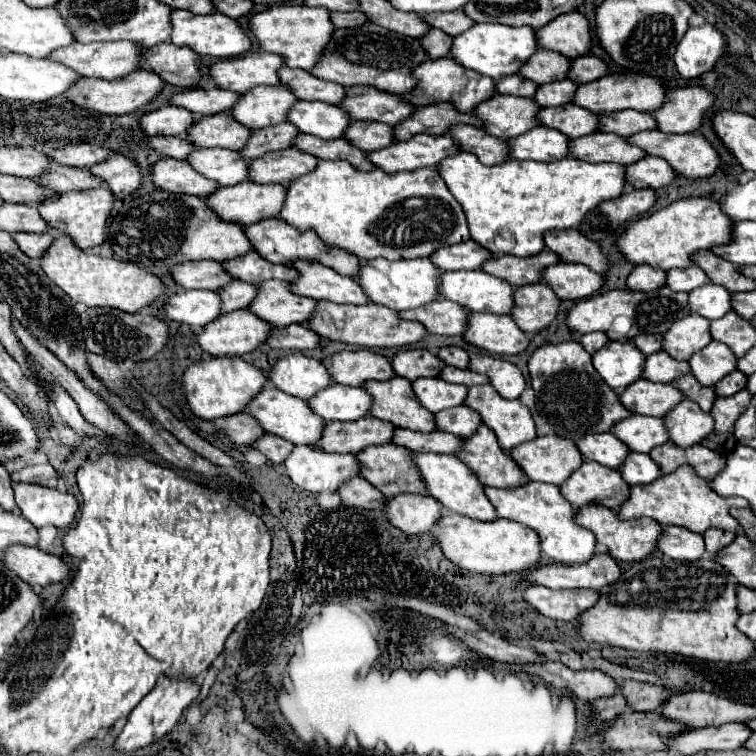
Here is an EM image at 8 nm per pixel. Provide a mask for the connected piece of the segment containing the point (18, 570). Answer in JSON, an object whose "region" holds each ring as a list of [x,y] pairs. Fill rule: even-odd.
{"region":[[[14,545],[6,551],[4,563],[34,589],[44,589],[52,583],[60,583],[70,575],[68,563],[56,555],[44,553],[38,547]]]}

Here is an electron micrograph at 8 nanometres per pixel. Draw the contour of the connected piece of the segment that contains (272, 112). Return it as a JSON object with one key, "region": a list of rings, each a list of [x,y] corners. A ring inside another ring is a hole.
{"region":[[[256,87],[242,95],[230,113],[246,127],[262,129],[288,121],[288,111],[296,103],[298,97],[288,87]]]}

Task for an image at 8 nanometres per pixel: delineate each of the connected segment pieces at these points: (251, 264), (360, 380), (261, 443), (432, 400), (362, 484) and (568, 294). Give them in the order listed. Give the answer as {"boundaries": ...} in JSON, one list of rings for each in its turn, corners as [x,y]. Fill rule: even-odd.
{"boundaries":[[[[256,251],[250,255],[244,255],[242,259],[232,259],[230,263],[222,263],[222,265],[236,279],[246,281],[246,283],[254,283],[254,285],[268,281],[268,279],[284,279],[284,281],[298,279],[298,271],[294,267],[274,265],[274,263],[262,259],[262,255],[258,255]]],[[[360,349],[360,351],[340,351],[332,355],[330,373],[334,375],[336,383],[362,387],[366,381],[388,381],[396,373],[390,361],[374,351]]],[[[264,435],[252,447],[258,449],[260,453],[264,453],[272,463],[284,463],[286,457],[294,449],[292,443],[286,443],[286,439],[278,439],[276,435]]],[[[438,377],[416,379],[412,383],[412,387],[414,387],[414,393],[420,399],[420,403],[424,407],[428,407],[428,411],[432,411],[432,413],[440,413],[442,409],[462,405],[466,401],[466,395],[468,395],[466,385],[446,383],[444,379],[438,379]]],[[[364,477],[350,479],[342,491],[338,491],[344,505],[360,507],[360,509],[386,509],[386,497],[372,485],[366,483]]],[[[558,263],[544,271],[542,281],[550,285],[562,301],[564,299],[576,301],[598,293],[606,283],[606,277],[578,263]]]]}

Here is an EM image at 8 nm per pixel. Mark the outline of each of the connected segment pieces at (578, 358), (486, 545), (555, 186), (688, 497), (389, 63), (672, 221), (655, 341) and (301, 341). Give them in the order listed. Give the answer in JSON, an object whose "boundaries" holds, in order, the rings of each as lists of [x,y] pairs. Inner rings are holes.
{"boundaries":[[[[578,341],[538,347],[528,361],[528,369],[532,389],[536,391],[538,415],[564,439],[578,441],[590,433],[612,431],[618,421],[632,415],[594,369],[592,355]]],[[[446,513],[438,521],[438,531],[434,533],[442,545],[444,555],[458,563],[458,567],[466,567],[474,573],[488,573],[488,575],[502,575],[502,573],[520,573],[530,571],[540,565],[540,539],[534,529],[514,523],[510,519],[496,519],[496,521],[474,521],[462,517],[458,513]]],[[[458,153],[438,165],[450,193],[462,203],[470,237],[494,255],[532,257],[546,251],[544,233],[578,227],[584,215],[604,201],[624,195],[626,167],[618,163],[588,163],[564,157],[552,163],[508,159],[502,165],[482,165],[474,153]]],[[[682,465],[670,475],[662,475],[654,483],[648,485],[634,485],[630,489],[628,501],[620,507],[618,517],[622,519],[638,519],[638,517],[650,517],[658,521],[660,525],[680,525],[694,533],[704,533],[708,529],[722,529],[732,531],[736,535],[744,535],[744,529],[740,523],[730,515],[730,505],[724,497],[716,495],[706,479],[698,477],[694,467]]],[[[366,23],[356,29],[336,29],[328,49],[312,73],[324,81],[334,81],[344,87],[370,85],[394,95],[406,95],[418,85],[412,69],[424,61],[430,61],[430,55],[422,47],[420,39],[398,35],[380,25]]],[[[690,197],[690,199],[682,199],[676,201],[656,213],[652,213],[650,217],[642,217],[634,223],[628,225],[628,229],[624,231],[624,235],[618,239],[618,249],[626,255],[628,261],[642,265],[648,263],[652,267],[662,267],[662,269],[674,269],[674,267],[690,267],[692,265],[692,255],[700,249],[712,249],[716,245],[726,245],[734,239],[734,221],[722,213],[720,203],[706,199],[706,197]]],[[[638,335],[638,337],[634,337],[634,343],[646,355],[662,351],[662,335]]],[[[288,325],[288,327],[276,327],[270,333],[270,339],[266,341],[274,349],[288,349],[288,351],[310,351],[328,345],[324,337],[314,333],[306,325]]]]}

